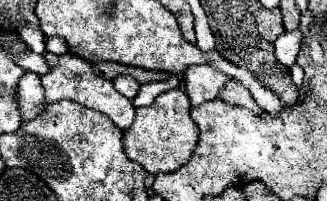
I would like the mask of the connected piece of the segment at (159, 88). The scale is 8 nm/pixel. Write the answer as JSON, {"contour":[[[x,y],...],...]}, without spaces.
{"contour":[[[172,76],[170,80],[164,80],[164,82],[142,84],[140,90],[138,90],[138,94],[136,94],[136,98],[134,98],[134,106],[150,106],[158,94],[174,90],[178,86],[180,86],[180,78],[178,76]]]}

